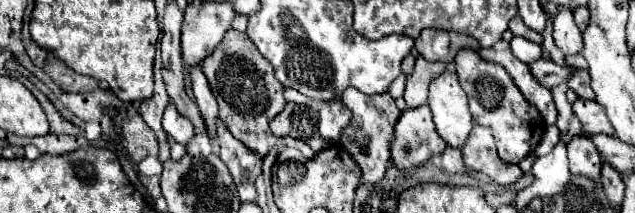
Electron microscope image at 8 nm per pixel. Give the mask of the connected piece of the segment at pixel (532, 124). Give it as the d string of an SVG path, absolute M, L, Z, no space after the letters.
M460 49L454 57L454 69L458 73L460 85L468 95L470 115L478 125L490 127L496 139L496 149L502 161L520 163L526 155L530 155L546 129L540 113L524 99L512 77L506 73L502 65L484 61L474 49Z

